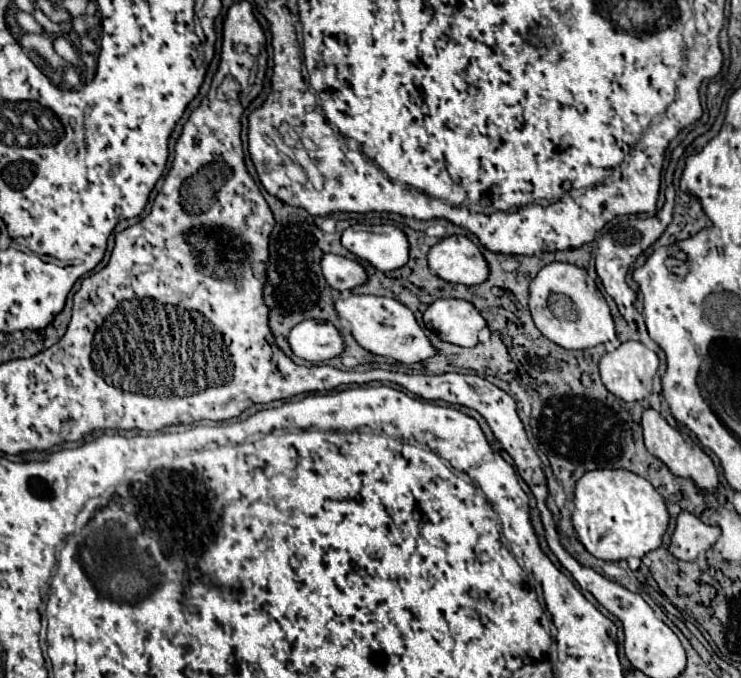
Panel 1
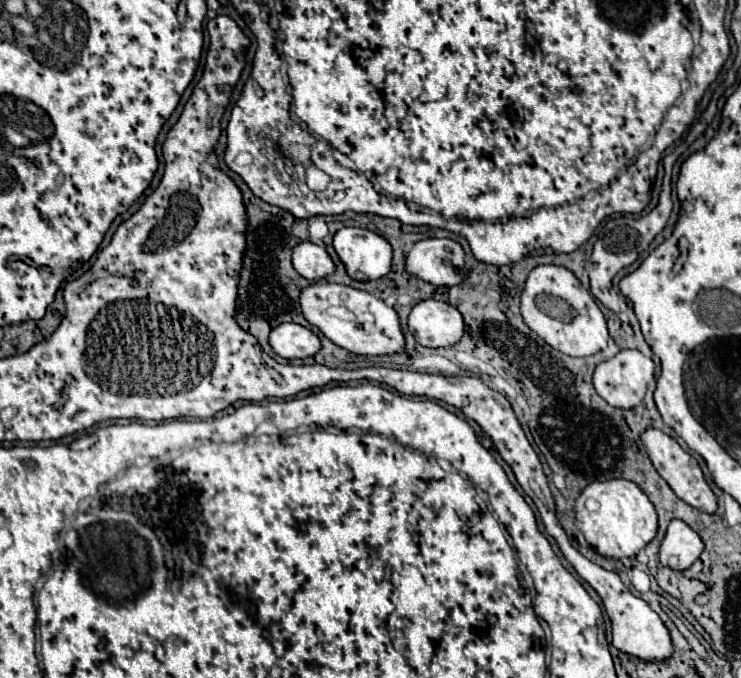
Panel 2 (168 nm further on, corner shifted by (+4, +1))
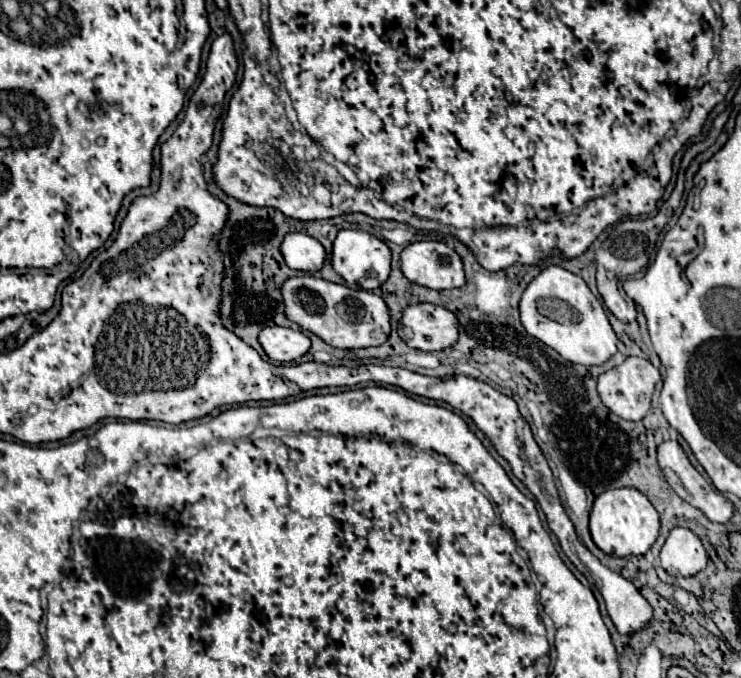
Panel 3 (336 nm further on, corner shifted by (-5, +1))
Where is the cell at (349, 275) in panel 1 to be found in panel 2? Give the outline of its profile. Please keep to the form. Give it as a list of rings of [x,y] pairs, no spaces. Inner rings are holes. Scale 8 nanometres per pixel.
[[[301,242],[299,246],[295,246],[293,266],[307,280],[323,280],[335,272],[335,262],[327,254],[327,250],[311,242]]]

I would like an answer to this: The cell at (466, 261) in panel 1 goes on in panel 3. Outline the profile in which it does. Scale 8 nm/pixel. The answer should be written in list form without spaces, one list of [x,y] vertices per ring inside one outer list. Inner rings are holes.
[[[442,242],[408,244],[400,254],[400,268],[410,282],[432,290],[460,288],[466,282],[460,256]]]

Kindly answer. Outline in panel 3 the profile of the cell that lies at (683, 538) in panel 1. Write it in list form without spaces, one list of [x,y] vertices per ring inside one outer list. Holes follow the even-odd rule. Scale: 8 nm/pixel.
[[[674,528],[660,550],[660,562],[670,576],[690,578],[706,568],[708,556],[692,530]]]

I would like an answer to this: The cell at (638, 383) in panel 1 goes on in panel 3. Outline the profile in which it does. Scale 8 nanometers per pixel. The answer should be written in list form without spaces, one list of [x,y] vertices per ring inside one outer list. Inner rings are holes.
[[[626,358],[620,366],[600,374],[598,378],[598,394],[602,404],[616,416],[632,422],[640,422],[650,410],[650,398],[654,392],[654,384],[660,380],[660,372],[644,358]]]

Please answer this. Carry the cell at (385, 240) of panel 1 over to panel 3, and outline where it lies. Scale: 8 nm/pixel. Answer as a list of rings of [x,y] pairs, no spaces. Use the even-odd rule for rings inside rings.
[[[340,230],[332,246],[332,268],[350,284],[362,290],[374,290],[382,286],[390,274],[390,250],[376,236],[364,230]]]

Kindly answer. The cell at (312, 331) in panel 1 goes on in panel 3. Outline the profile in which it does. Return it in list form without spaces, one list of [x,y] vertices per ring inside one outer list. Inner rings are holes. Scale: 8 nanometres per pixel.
[[[266,326],[258,334],[266,356],[276,362],[292,362],[310,350],[310,340],[302,332],[282,326]]]

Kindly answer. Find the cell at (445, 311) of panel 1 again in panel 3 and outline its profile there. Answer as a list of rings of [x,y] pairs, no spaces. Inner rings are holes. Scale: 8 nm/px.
[[[412,304],[398,320],[398,336],[416,350],[444,350],[458,340],[458,320],[444,306]]]

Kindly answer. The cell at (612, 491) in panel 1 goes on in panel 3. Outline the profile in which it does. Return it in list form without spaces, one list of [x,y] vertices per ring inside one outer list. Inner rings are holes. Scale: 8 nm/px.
[[[618,488],[602,492],[590,512],[590,534],[594,544],[612,556],[638,556],[656,542],[660,530],[660,518],[650,500],[636,488]]]

